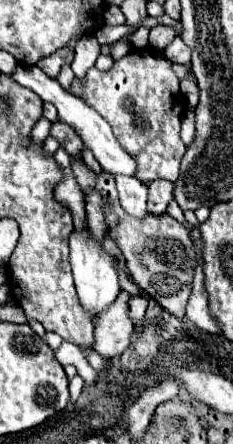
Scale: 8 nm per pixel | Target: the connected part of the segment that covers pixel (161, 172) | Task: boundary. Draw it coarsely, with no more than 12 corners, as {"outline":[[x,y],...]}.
{"outline":[[132,50],[90,68],[88,104],[138,162],[178,180],[182,94],[172,62]]}

